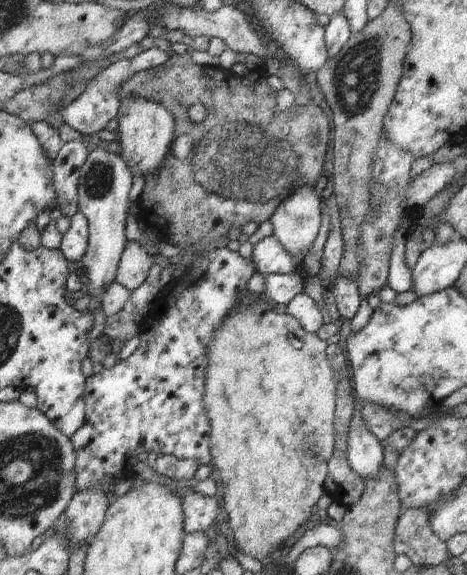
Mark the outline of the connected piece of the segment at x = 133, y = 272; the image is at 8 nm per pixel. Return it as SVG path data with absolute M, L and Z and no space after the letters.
M128 241L116 271L116 281L130 292L135 291L148 277L154 258L143 245Z

